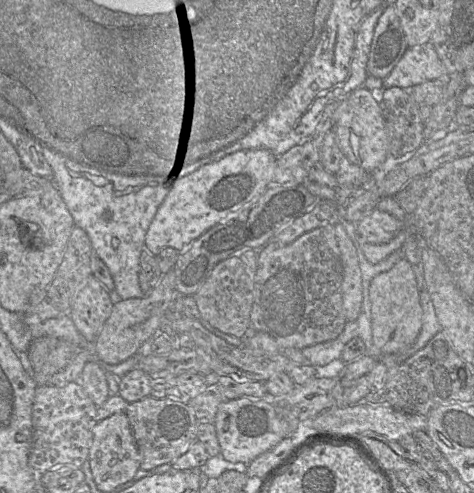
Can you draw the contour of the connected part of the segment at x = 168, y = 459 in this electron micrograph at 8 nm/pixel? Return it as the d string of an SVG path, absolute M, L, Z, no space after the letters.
M152 396L129 403L126 411L139 454L140 468L152 470L164 464L172 464L184 455L197 440L198 420L193 409L168 397L156 399Z

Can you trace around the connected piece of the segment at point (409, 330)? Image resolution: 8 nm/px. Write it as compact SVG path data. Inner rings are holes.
M401 259L390 270L373 278L369 287L372 337L383 354L401 353L412 346L421 331L423 310L412 265Z

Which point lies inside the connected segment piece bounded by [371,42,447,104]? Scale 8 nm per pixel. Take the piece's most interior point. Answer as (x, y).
(420, 63)

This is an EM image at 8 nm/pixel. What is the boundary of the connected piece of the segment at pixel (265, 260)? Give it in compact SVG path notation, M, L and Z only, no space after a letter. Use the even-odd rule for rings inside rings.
M333 224L306 232L287 245L269 242L258 250L257 255L254 303L250 316L251 332L266 332L281 348L300 350L332 341L342 333L347 323L341 295L343 267Z

